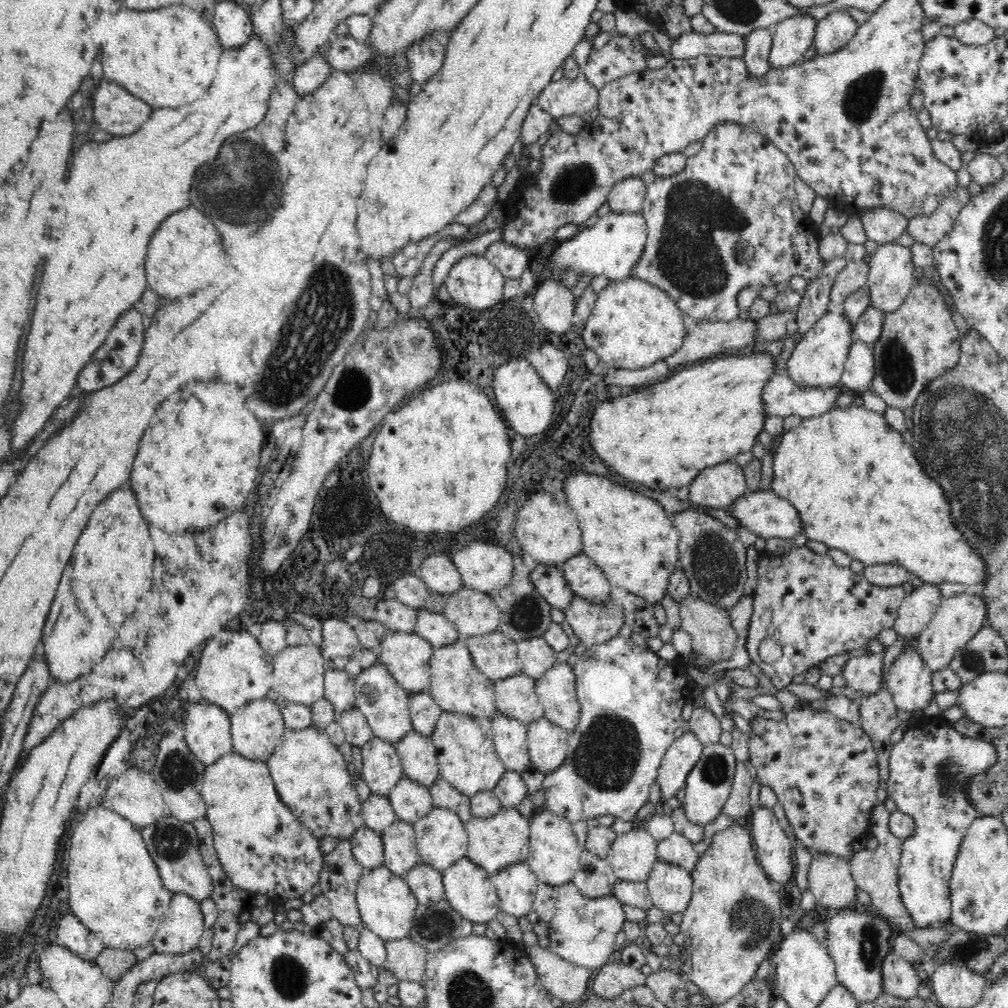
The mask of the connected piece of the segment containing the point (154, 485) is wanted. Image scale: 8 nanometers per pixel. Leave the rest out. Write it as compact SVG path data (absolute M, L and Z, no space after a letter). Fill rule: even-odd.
M220 378L196 382L194 386L186 386L182 392L172 394L168 400L164 400L164 404L158 406L158 416L144 432L129 478L138 499L138 507L149 526L154 525L166 532L206 530L210 526L216 526L214 522L224 516L216 508L236 510L256 488L258 468L262 464L260 452L264 446L264 428L260 420L248 410L246 396L242 396L240 390L230 392L230 388Z

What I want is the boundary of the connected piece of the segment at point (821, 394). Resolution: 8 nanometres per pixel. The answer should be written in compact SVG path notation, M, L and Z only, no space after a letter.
M775 374L774 377L768 380L768 384L762 390L761 402L765 405L766 416L801 416L803 419L814 418L820 416L828 410L837 407L837 398L840 395L839 386L832 386L829 388L802 388L797 385L796 381L790 379L787 375Z

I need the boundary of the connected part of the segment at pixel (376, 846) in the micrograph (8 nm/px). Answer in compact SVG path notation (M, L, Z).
M364 826L348 841L351 843L353 856L365 871L382 866L384 846L380 834Z

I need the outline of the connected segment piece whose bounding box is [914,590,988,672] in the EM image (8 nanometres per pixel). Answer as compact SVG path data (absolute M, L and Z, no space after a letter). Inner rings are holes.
M968 590L957 596L942 597L939 608L924 630L916 637L914 647L922 655L924 663L932 672L948 667L952 657L969 640L978 634L980 628L987 626L988 606L976 590Z

